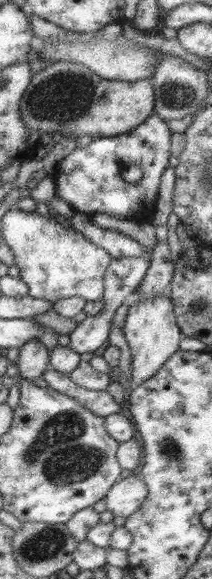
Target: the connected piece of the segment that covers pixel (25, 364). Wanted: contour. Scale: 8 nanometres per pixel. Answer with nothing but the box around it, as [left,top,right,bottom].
[16,337,48,382]

